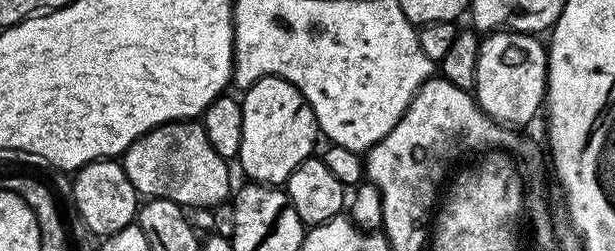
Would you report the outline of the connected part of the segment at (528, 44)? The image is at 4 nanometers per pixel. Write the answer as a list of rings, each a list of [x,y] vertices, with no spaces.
[[[500,29],[492,31],[479,44],[477,59],[477,81],[473,88],[475,102],[490,117],[512,129],[520,129],[535,114],[540,114],[547,93],[547,47],[544,40],[534,35],[526,35],[524,31],[508,31]]]

